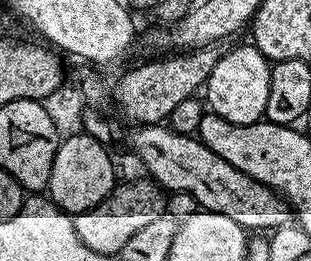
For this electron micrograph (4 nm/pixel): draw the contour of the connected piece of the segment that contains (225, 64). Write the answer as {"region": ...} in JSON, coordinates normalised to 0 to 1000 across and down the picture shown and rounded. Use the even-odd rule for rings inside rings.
{"region":[[[807,161],[772,169],[736,199],[723,195],[701,222],[688,268],[675,268],[675,299],[662,326],[662,398],[678,441],[711,444],[727,452],[727,467],[756,475],[817,475],[846,464],[855,375],[868,375],[871,280],[875,245]]]}

